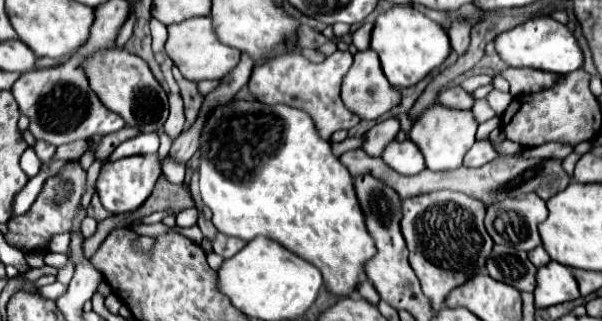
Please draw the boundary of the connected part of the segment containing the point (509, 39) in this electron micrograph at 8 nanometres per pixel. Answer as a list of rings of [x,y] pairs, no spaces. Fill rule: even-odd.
[[[535,17],[509,31],[503,31],[495,39],[495,49],[509,67],[533,67],[551,73],[571,73],[581,69],[585,63],[583,49],[577,43],[577,37],[553,17]]]

